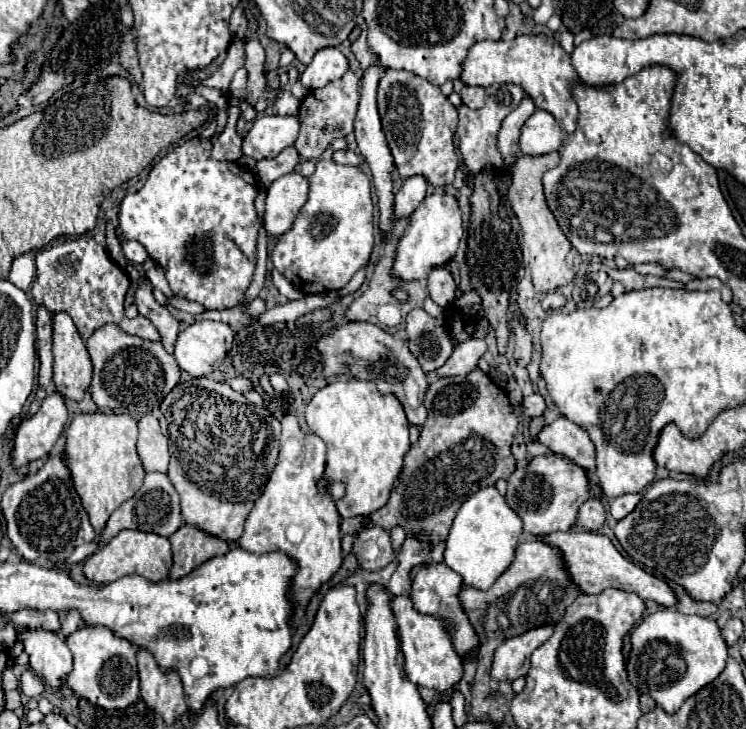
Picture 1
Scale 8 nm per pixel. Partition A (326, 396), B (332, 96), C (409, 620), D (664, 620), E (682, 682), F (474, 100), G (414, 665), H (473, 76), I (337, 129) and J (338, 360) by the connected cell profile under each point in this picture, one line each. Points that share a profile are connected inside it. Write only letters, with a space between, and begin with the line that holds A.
A
B I
C G
D E
F
H
J

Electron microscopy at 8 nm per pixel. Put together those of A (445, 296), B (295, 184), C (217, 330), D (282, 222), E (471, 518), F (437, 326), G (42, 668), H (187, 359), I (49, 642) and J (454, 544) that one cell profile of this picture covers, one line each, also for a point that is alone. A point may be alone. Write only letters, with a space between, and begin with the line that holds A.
A
B D
C H
E J
F
G I

